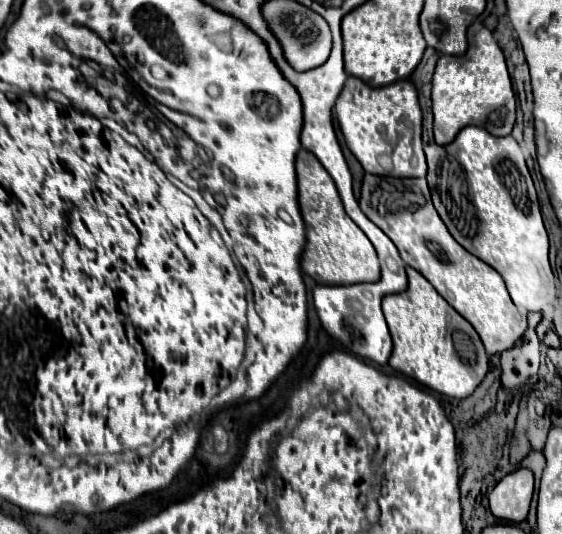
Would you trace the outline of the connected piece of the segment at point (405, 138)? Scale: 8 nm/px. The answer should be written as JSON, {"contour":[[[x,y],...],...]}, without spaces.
{"contour":[[[348,77],[338,101],[336,115],[342,135],[366,173],[384,177],[426,177],[422,151],[422,113],[416,87],[402,79],[386,87],[370,87],[362,79]]]}

